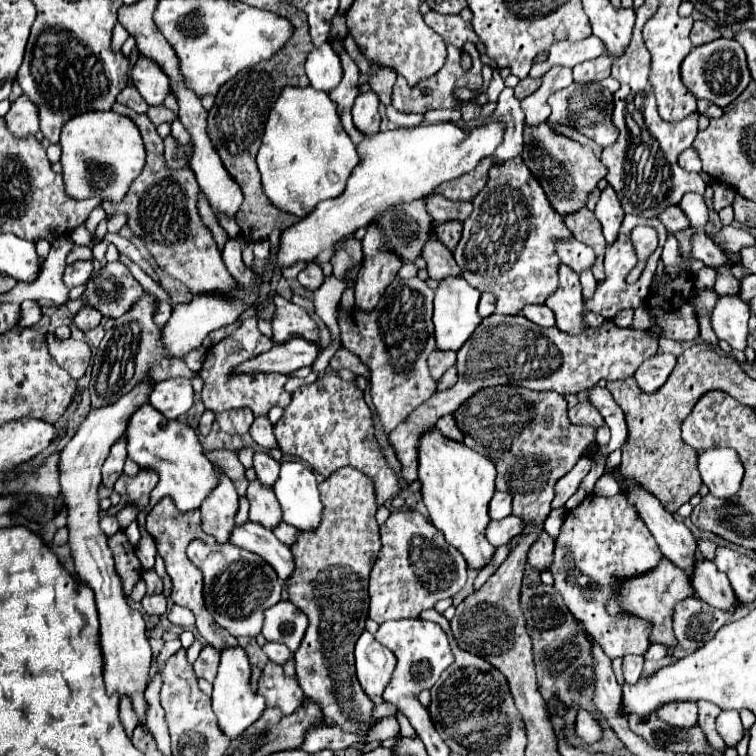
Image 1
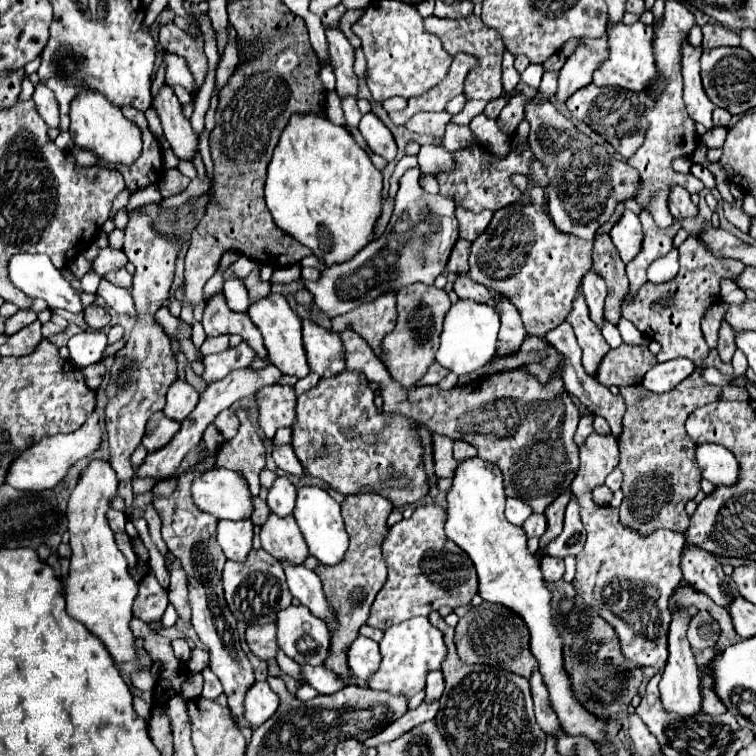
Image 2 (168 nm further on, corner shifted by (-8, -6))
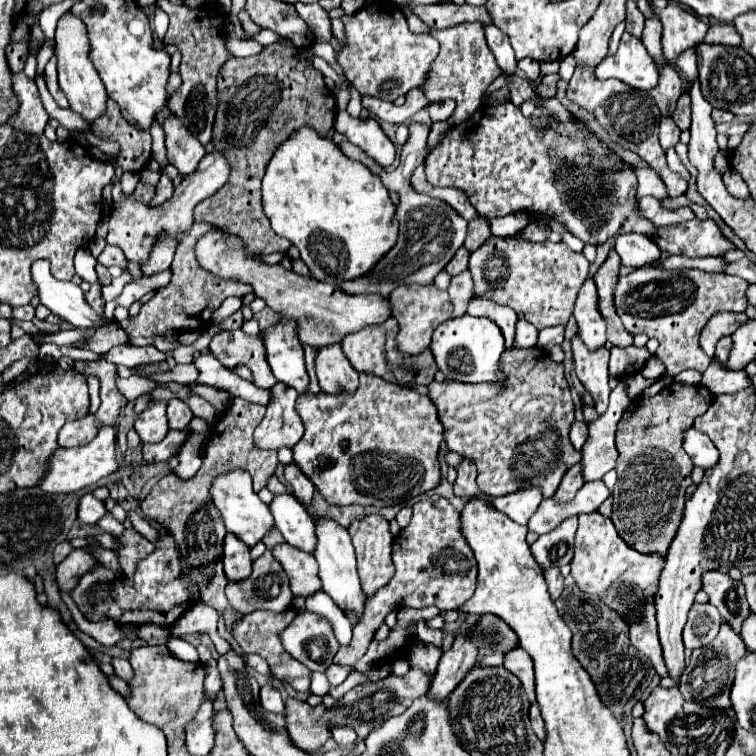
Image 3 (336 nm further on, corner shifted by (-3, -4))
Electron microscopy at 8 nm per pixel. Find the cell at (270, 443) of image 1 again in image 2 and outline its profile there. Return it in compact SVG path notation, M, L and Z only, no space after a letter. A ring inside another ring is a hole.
M272 444L272 458L274 458L278 468L282 468L286 472L292 472L296 476L304 474L304 468L298 462L298 458L296 458L296 454L294 454L290 444Z

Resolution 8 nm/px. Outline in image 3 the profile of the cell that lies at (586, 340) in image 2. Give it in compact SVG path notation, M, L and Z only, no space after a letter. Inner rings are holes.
M573 336L571 348L573 348L573 360L575 360L575 374L585 386L585 390L591 394L597 414L603 414L609 406L609 394L611 394L609 370L607 370L609 350L601 348L591 352L587 350L587 346L581 344L579 336Z

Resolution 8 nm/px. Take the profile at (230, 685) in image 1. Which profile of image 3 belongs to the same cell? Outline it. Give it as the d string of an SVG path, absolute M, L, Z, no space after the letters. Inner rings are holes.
M263 684L261 686L261 706L269 712L275 712L275 714L281 714L285 710L285 704L283 704L283 698L281 698L281 692L277 688L273 688L271 684Z

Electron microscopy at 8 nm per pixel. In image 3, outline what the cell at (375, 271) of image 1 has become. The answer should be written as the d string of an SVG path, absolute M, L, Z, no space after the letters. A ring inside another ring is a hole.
M389 318L381 326L367 326L367 328L359 330L357 334L349 334L341 342L343 352L357 372L375 374L387 382L401 384L405 388L429 386L429 382L433 382L433 376L437 372L437 364L435 364L431 350L427 348L421 354L401 354L397 350L397 330L399 330L399 324L393 318Z

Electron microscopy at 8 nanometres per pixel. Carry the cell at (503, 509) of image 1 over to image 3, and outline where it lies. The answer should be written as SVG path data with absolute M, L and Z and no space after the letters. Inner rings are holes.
M529 486L517 492L511 492L507 496L499 496L493 498L493 506L503 512L505 516L509 516L513 522L517 524L527 524L531 514L539 508L543 500L541 490L537 490L537 486Z

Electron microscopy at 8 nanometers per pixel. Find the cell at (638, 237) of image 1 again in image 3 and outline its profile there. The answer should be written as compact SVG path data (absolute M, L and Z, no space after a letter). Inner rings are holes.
M643 266L631 274L619 278L615 286L615 310L623 320L623 326L631 334L647 334L659 340L657 354L667 366L667 374L675 376L687 368L705 372L711 358L699 346L699 334L717 312L745 312L749 282L739 276L727 276L723 272L703 270L665 270L655 266Z

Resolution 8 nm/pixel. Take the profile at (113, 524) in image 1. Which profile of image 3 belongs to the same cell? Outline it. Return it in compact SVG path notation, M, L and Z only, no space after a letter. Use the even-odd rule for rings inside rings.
M85 494L79 500L79 508L77 508L77 518L85 524L97 524L99 518L103 518L105 514L105 504L101 500L97 500L93 494Z

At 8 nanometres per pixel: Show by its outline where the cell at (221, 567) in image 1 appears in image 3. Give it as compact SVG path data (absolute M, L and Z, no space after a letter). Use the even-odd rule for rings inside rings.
M271 550L253 562L253 574L245 582L229 582L225 594L231 606L241 614L255 610L281 612L287 610L293 600L289 578L283 566L273 558Z

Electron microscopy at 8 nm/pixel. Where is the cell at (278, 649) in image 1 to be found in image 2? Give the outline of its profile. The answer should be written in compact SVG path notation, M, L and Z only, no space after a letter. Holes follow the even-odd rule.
M300 664L300 676L312 686L312 688L316 688L320 694L332 694L332 692L336 692L336 690L340 690L344 684L342 684L342 680L336 676L336 674L332 674L330 670L326 670L326 668L322 668L322 666L318 666L318 668L314 668L314 666L310 666L310 664Z

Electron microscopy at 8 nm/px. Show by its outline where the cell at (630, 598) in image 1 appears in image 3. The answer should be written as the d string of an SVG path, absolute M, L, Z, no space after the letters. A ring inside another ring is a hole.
M721 624L719 636L705 648L697 648L691 654L689 664L685 666L681 680L679 680L679 692L685 700L693 700L701 706L715 706L715 708L729 708L729 692L735 678L735 666L737 662L747 654L745 642L731 630L729 624Z

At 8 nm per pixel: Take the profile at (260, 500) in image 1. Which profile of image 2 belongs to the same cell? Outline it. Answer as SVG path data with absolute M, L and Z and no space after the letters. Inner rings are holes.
M270 512L260 528L260 540L262 548L278 560L302 564L308 556L308 546L292 516L274 516L274 512Z

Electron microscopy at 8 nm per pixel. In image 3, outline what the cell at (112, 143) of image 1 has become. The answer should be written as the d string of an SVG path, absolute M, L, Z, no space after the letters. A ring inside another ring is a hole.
M65 12L55 30L55 56L57 56L57 74L59 74L59 86L65 92L65 96L71 102L71 110L81 114L85 120L93 122L97 116L105 112L107 92L105 86L89 58L89 38L85 34L85 24L69 12Z

